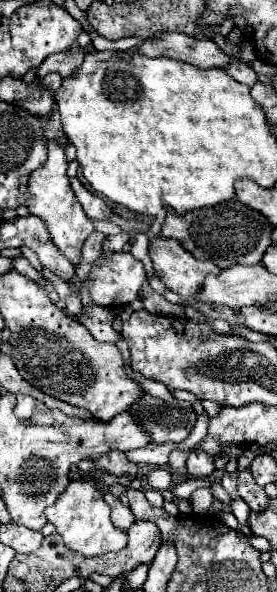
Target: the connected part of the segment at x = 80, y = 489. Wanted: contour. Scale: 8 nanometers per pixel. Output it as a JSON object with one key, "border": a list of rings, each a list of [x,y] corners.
{"border":[[[91,480],[71,482],[69,488],[65,488],[65,492],[59,496],[59,500],[45,510],[47,520],[55,526],[57,534],[63,538],[65,546],[87,558],[101,556],[107,552],[119,552],[127,546],[127,540],[129,540],[127,530],[113,526],[109,514],[111,514],[111,510],[103,500],[103,492],[99,492],[91,484]]]}

